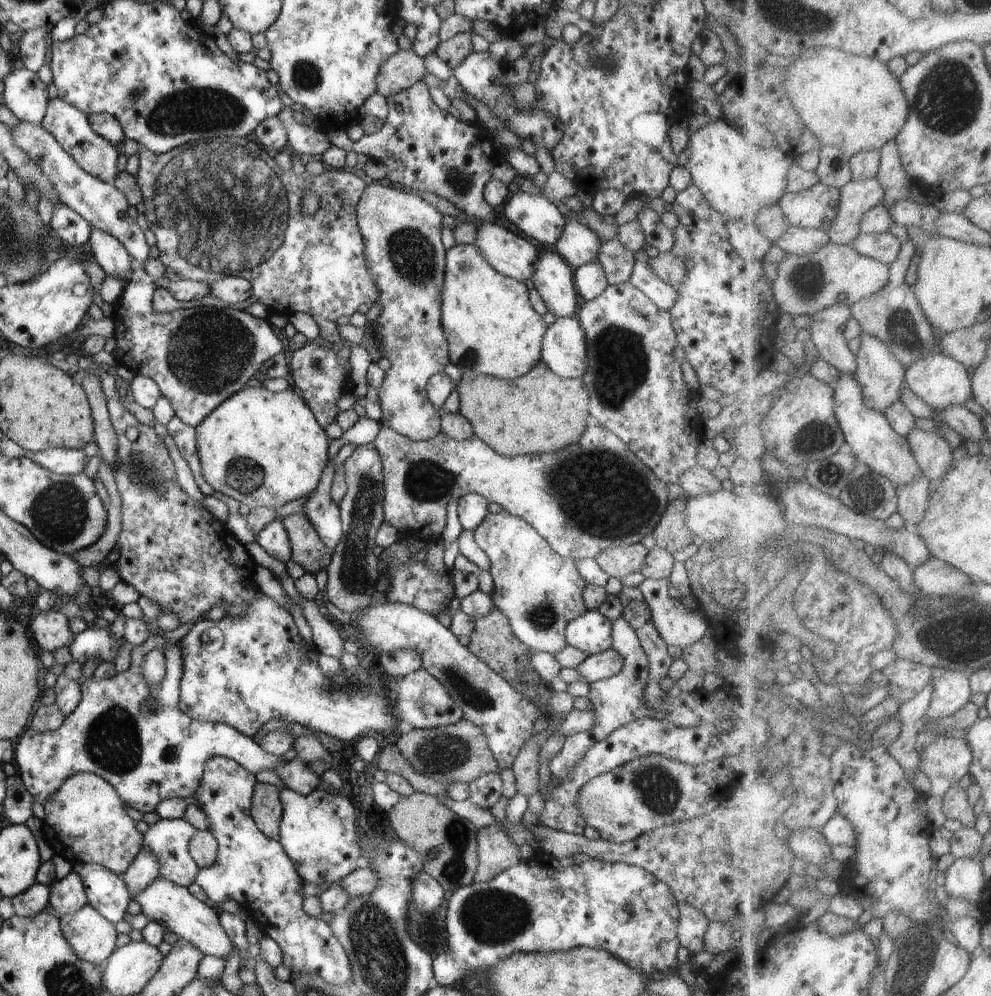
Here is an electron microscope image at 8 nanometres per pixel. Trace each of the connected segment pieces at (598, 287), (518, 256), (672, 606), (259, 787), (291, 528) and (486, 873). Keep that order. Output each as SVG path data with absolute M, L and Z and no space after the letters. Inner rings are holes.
M598 260L573 271L574 286L581 302L594 300L608 286L607 276Z
M494 222L478 223L473 244L499 273L521 281L531 278L539 252L526 238Z
M670 577L661 579L644 579L638 586L640 592L645 596L646 604L649 606L652 615L652 622L656 626L660 636L669 647L678 647L681 649L690 646L698 640L705 640L705 632L708 628L708 617L706 613L699 608L693 610L684 606L682 601L673 600L668 594Z
M257 782L251 798L251 815L254 822L260 832L275 841L280 838L279 826L283 813L279 790L269 783Z
M303 511L281 519L291 544L291 559L300 564L305 572L316 576L331 563L330 550L311 526Z
M497 826L477 829L478 866L474 882L487 883L522 861L519 845Z

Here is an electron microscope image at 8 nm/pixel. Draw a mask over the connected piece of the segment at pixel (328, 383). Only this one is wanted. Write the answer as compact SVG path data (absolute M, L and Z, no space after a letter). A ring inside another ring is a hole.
M310 342L293 352L289 362L295 384L302 390L304 400L308 403L316 420L322 428L326 429L326 426L334 422L336 415L340 412L336 407L336 402L344 394L342 392L344 380L351 376L351 368L349 365L341 365L331 350L312 345Z

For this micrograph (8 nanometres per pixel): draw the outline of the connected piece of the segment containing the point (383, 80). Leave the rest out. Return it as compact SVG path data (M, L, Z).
M403 43L383 65L377 78L377 91L388 98L406 90L426 76L424 59Z

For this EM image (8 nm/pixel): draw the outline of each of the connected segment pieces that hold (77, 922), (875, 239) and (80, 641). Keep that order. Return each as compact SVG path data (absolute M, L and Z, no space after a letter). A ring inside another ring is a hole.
M88 902L76 912L60 916L59 923L75 955L92 964L104 964L118 947L115 924Z
M891 231L882 234L862 232L855 246L863 255L871 256L889 265L898 260L902 250L902 242Z
M90 626L84 632L78 633L69 646L73 660L83 665L88 658L98 656L103 661L115 662L116 652L124 638L115 639L109 632L109 628L97 629Z

